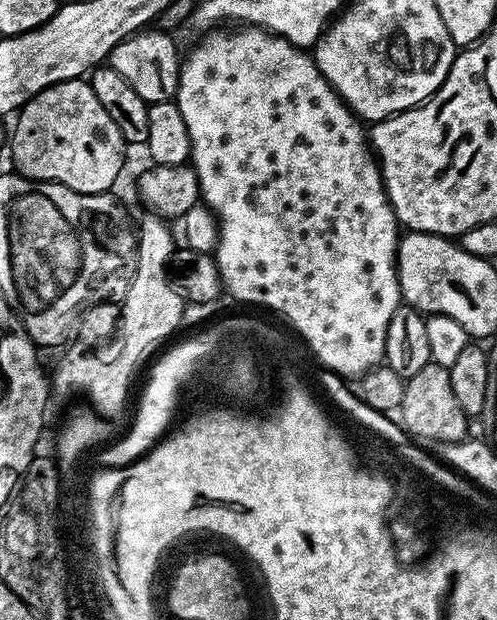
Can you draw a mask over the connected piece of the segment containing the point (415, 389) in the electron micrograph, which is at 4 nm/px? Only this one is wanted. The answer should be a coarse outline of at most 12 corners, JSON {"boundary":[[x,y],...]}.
{"boundary":[[434,361],[405,381],[398,418],[416,440],[470,434],[448,367]]}

